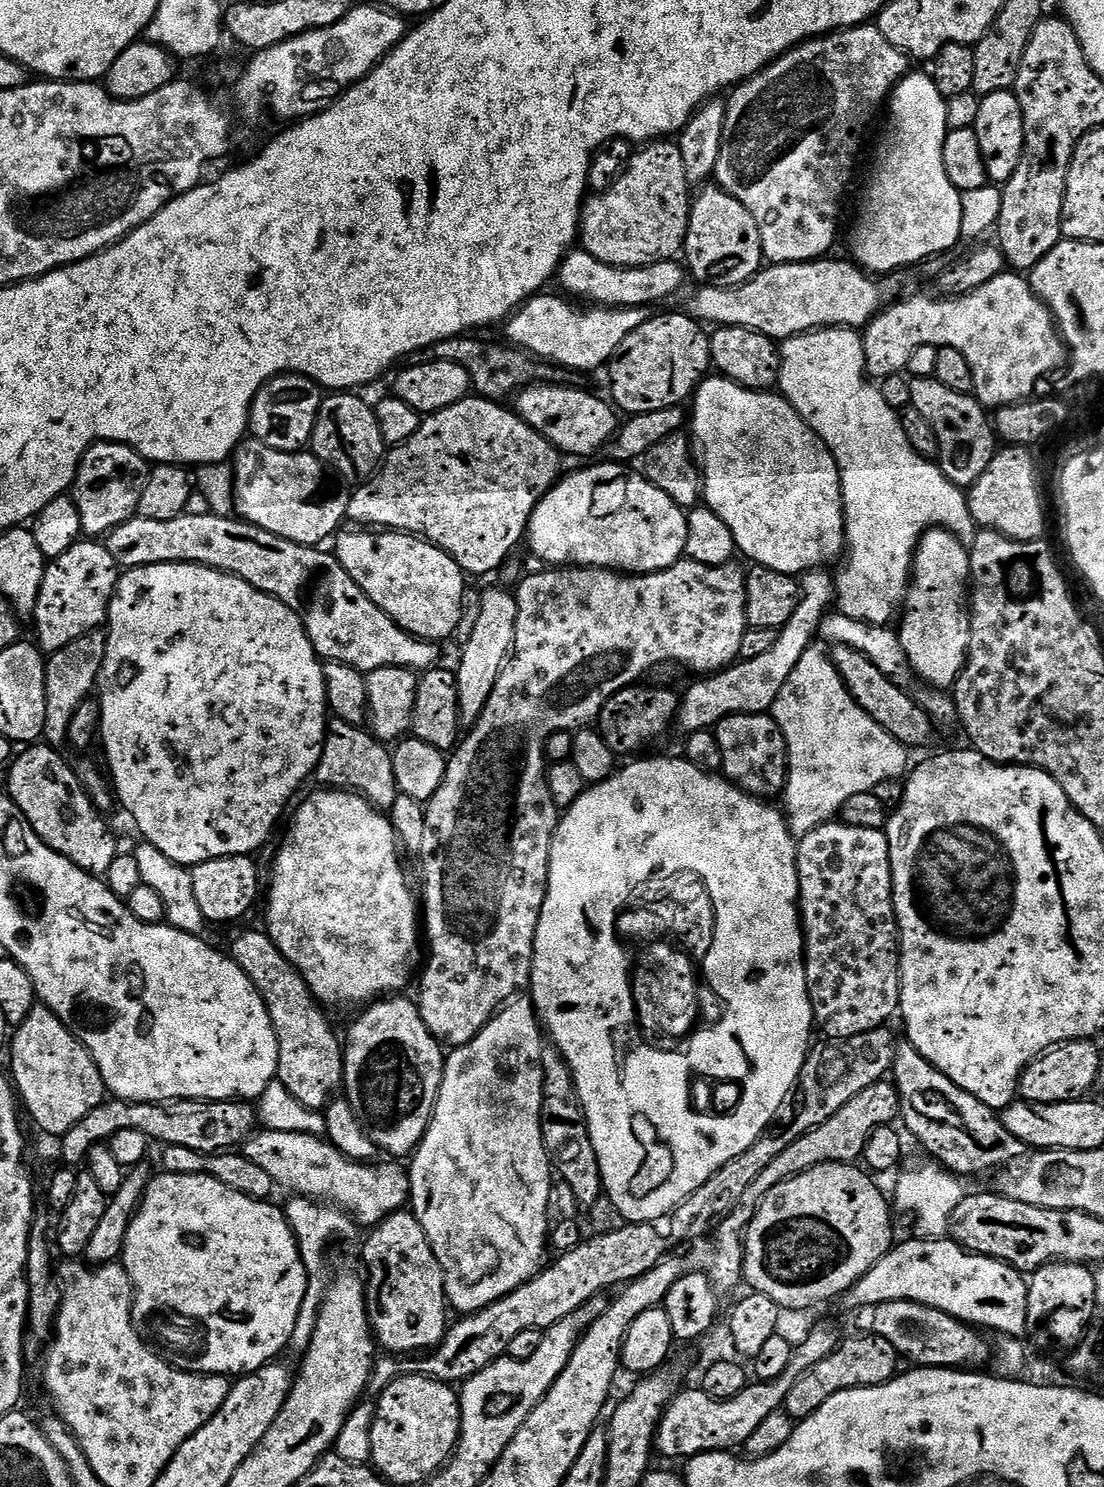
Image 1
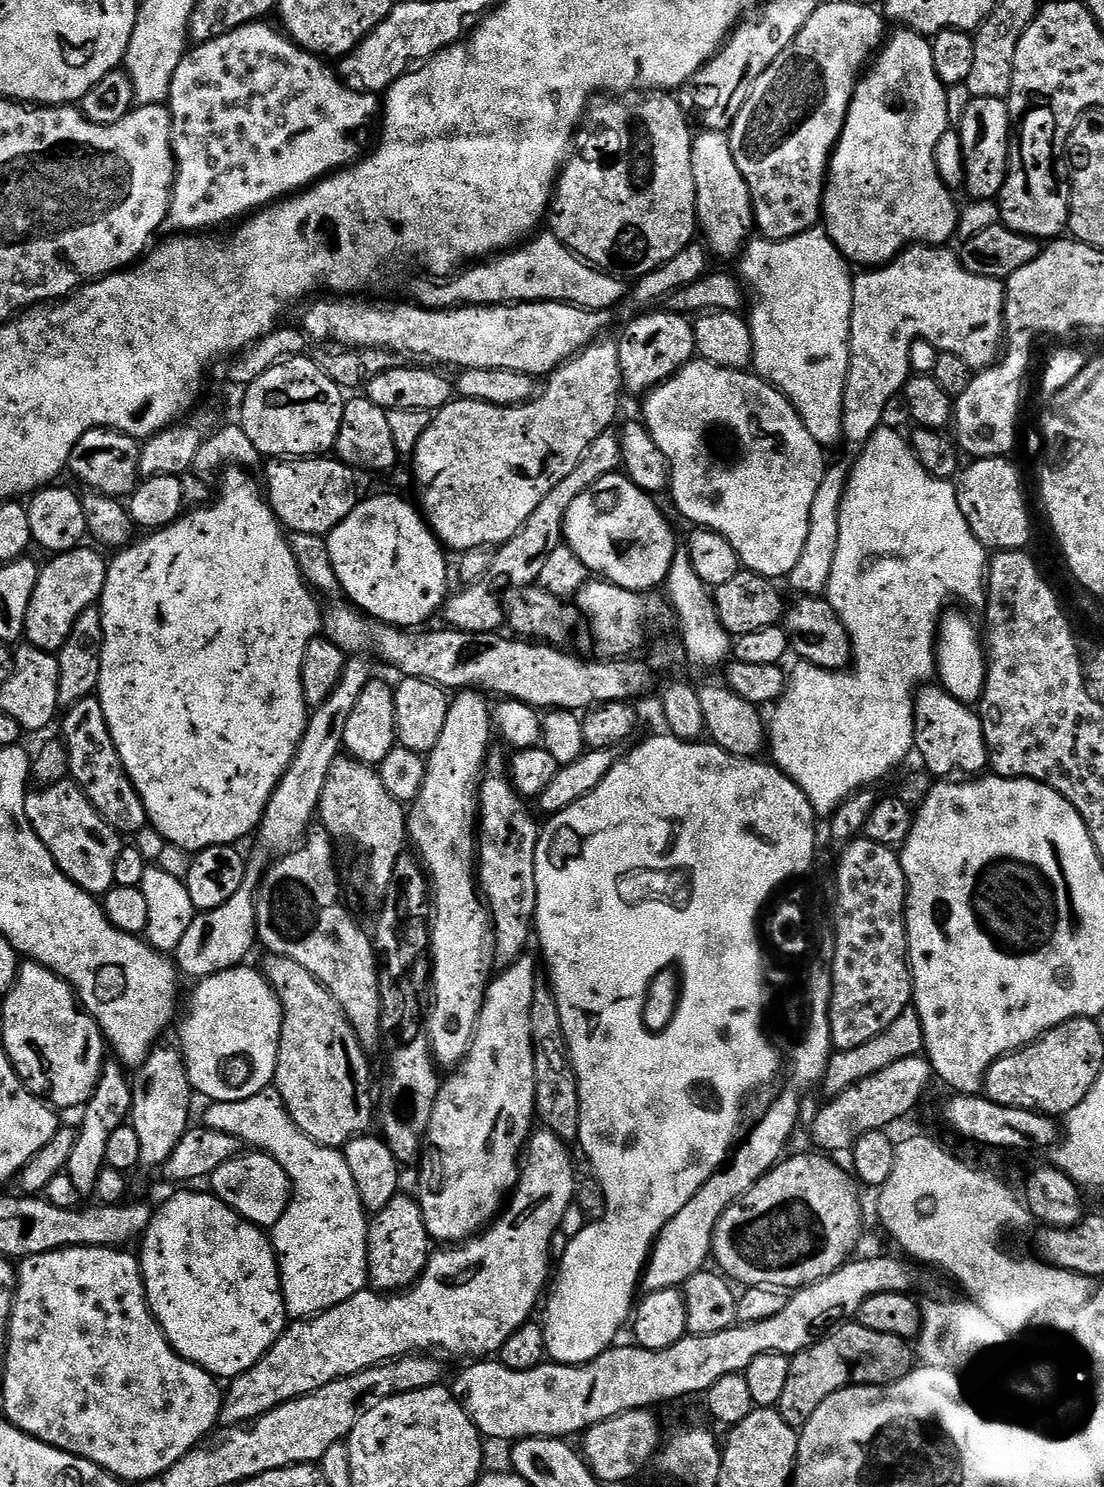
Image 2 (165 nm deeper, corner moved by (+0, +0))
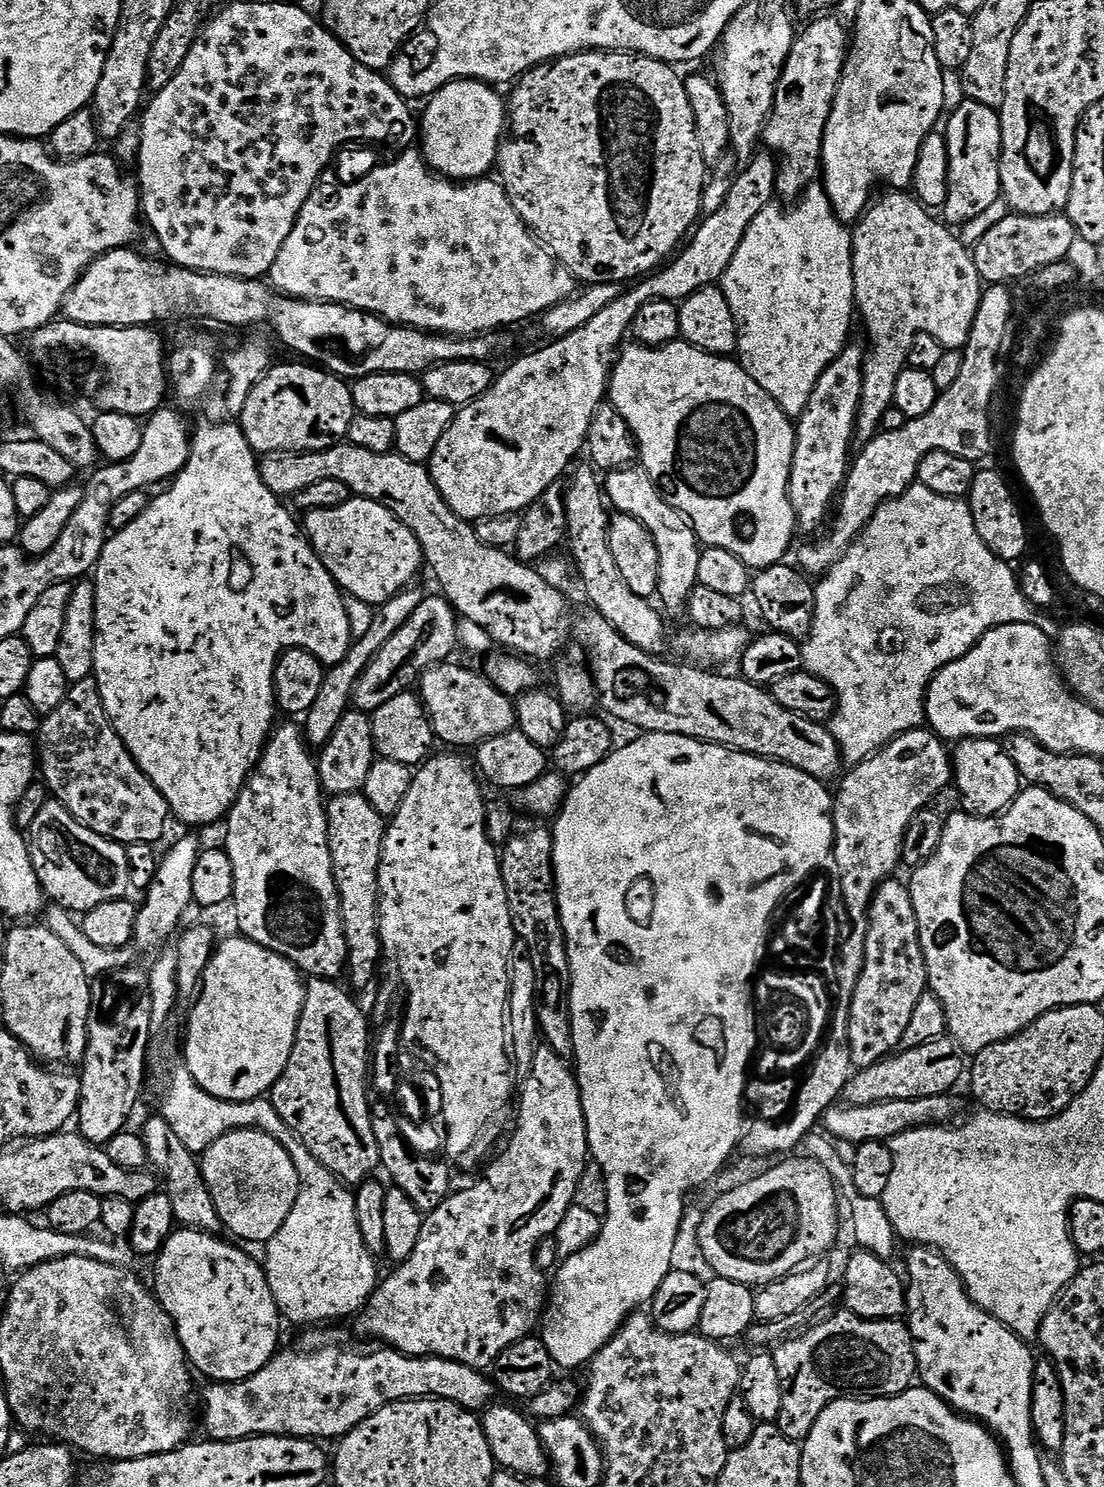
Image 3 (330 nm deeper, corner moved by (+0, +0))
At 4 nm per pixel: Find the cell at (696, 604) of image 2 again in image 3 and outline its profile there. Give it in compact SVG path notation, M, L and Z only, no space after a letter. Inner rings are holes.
M642 466L617 468L615 472L607 473L602 487L606 493L607 503L619 515L629 516L638 522L642 522L642 526L646 526L650 538L654 538L654 546L658 546L656 596L663 611L669 617L671 617L670 615L683 617L688 611L690 594L700 583L698 558L702 551L702 545L696 537L695 530L692 529L688 519L677 508L672 508L665 502L663 494Z

